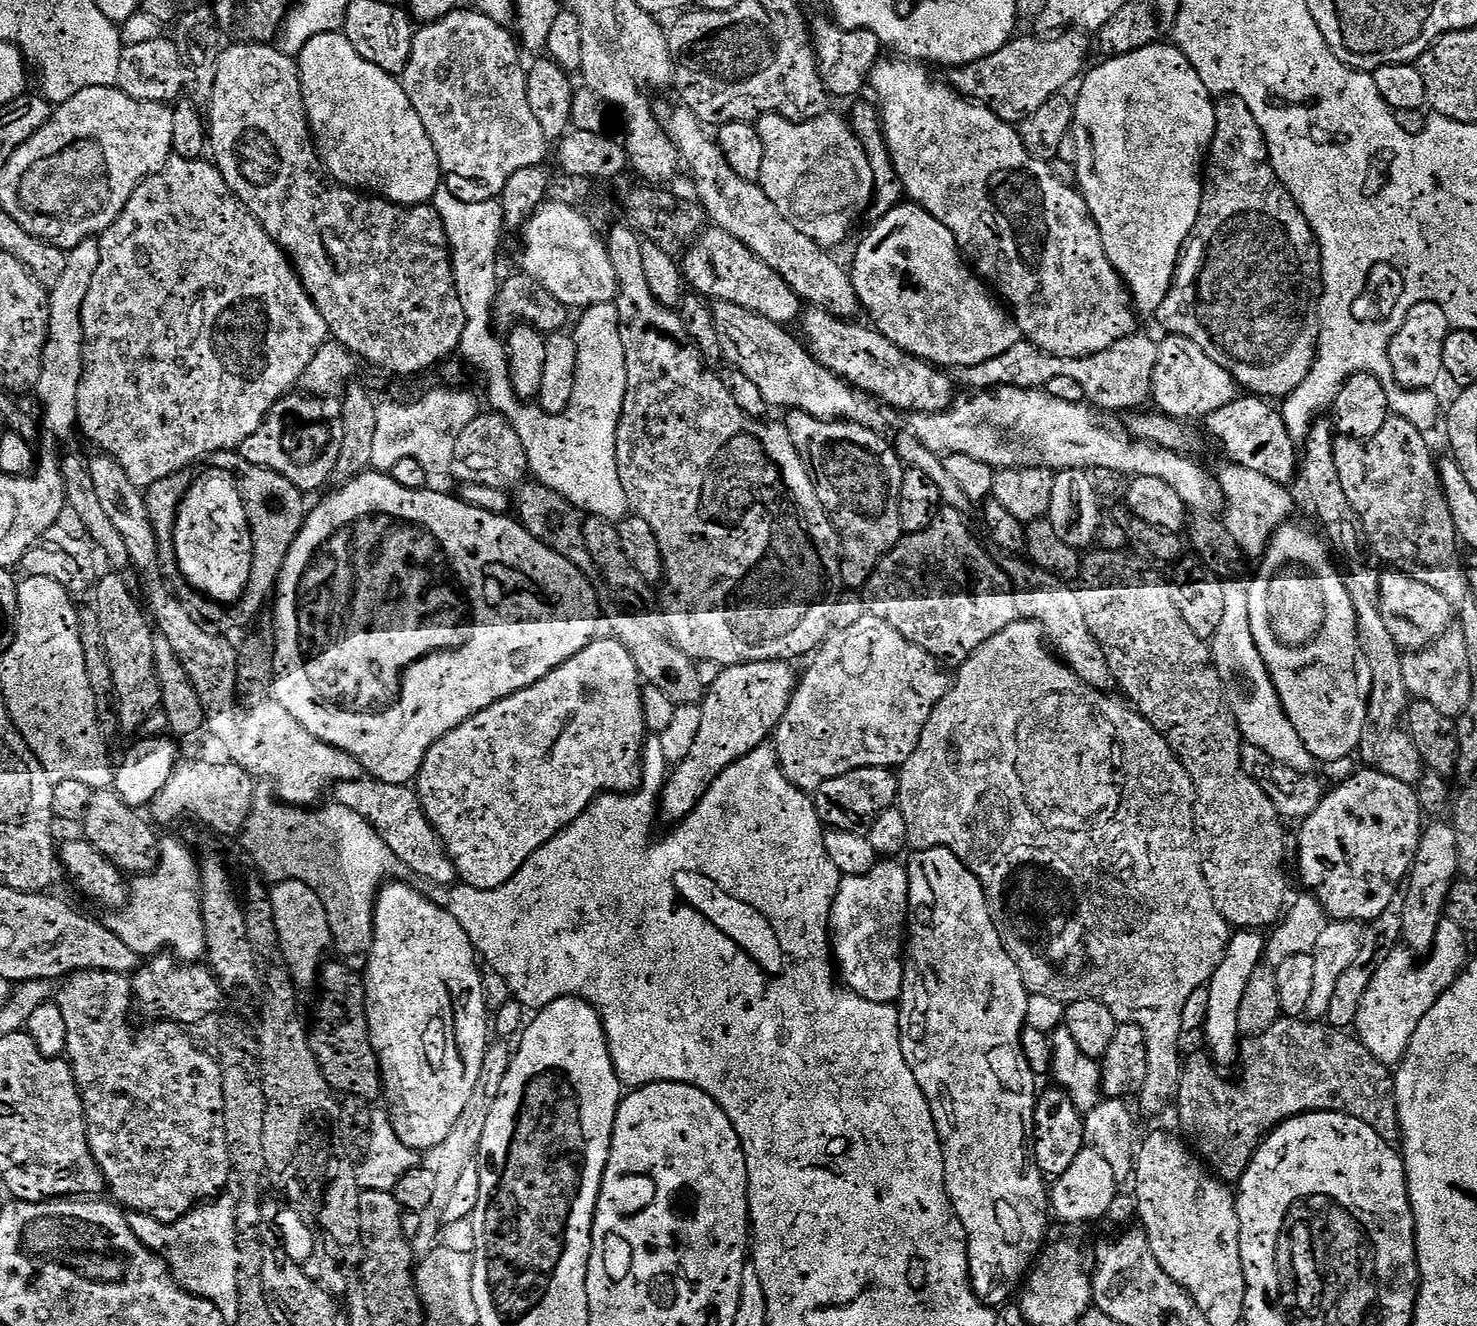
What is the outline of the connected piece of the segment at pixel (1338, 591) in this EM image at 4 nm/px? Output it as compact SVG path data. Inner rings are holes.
M1284 522L1279 525L1279 528L1273 533L1271 539L1269 539L1267 543L1267 548L1264 551L1264 555L1260 557L1258 560L1258 567L1255 569L1254 574L1257 576L1272 576L1272 568L1276 568L1276 572L1280 572L1280 568L1284 568L1284 564L1293 564L1293 562L1299 562L1299 564L1308 564L1308 568L1312 568L1312 572L1316 572L1316 580L1312 580L1312 584L1284 584L1284 588L1280 588L1280 584L1276 584L1276 580L1272 580L1272 584L1264 584L1264 580L1257 580L1257 578L1254 577L1254 575L1251 577L1250 583L1248 584L1246 588L1246 593L1248 597L1248 604L1249 604L1249 620L1250 620L1250 643L1251 647L1254 649L1255 655L1258 657L1260 655L1260 660L1262 663L1264 663L1264 668L1266 671L1268 671L1268 680L1270 681L1270 685L1274 688L1274 690L1277 692L1277 698L1280 699L1281 706L1284 708L1285 714L1288 716L1290 722L1294 726L1294 730L1297 731L1297 734L1300 735L1301 742L1305 744L1305 746L1309 750L1309 754L1313 756L1317 761L1324 760L1324 762L1331 762L1335 760L1343 760L1345 758L1350 757L1349 755L1351 754L1352 751L1355 750L1356 747L1359 746L1360 744L1360 739L1363 738L1364 734L1366 735L1366 725L1367 725L1367 716L1368 716L1368 695L1369 693L1366 691L1365 685L1362 683L1360 685L1360 674L1362 678L1362 672L1361 669L1359 668L1360 672L1358 669L1356 669L1356 662L1358 666L1358 651L1357 651L1357 645L1356 645L1356 614L1355 614L1355 606L1354 602L1350 598L1350 594L1347 593L1346 586L1344 585L1344 577L1341 575L1340 572L1336 573L1336 568L1334 565L1332 565L1332 560L1330 557L1328 557L1328 554L1330 555L1330 548L1327 543L1321 537L1319 536L1320 540L1318 537L1315 536L1314 533L1312 532L1307 532L1306 529L1304 528L1299 528L1298 525L1296 524L1290 524L1291 522ZM1272 588L1276 588L1276 592L1288 592L1288 596L1272 596Z

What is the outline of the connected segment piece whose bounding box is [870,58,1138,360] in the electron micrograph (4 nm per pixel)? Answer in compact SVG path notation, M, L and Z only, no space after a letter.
M907 58L891 59L881 59L876 67L872 69L870 92L872 88L873 94L876 95L874 100L878 105L880 122L884 129L884 141L888 147L888 153L892 155L892 165L896 168L896 176L900 180L903 195L911 203L920 205L934 218L938 218L938 222L942 222L942 226L946 226L946 230L950 230L950 234L954 234L957 246L970 261L971 267L993 289L996 287L1000 291L1001 297L999 296L999 299L1010 309L1023 339L1036 348L1049 352L1052 356L1074 360L1095 358L1098 354L1113 348L1115 344L1127 341L1129 339L1128 335L1136 328L1138 316L1134 311L1134 305L1128 295L1124 281L1116 273L1116 268L1108 261L1108 255L1100 237L1100 230L1096 227L1096 221L1088 213L1086 202L1079 191L1075 187L1067 188L1058 177L1052 176L1051 170L1048 169L1051 167L1047 163L1033 160L1030 153L1024 149L1024 143L1020 141L1019 131L1013 125L1005 124L1003 120L999 120L997 116L990 118L994 132L986 134L986 142L984 142L984 136L982 136L982 140L978 138L978 144L972 144L972 142L964 142L964 138L952 134L952 118L950 118L952 108L950 106L952 106L957 93L948 86L945 86L943 90L932 90L934 76L928 73L931 71L923 63L913 62Z

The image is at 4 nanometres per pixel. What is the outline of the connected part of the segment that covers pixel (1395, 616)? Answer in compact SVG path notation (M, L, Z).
M1385 571L1380 578L1380 612L1390 636L1403 651L1420 651L1447 632L1454 620L1454 606L1441 589L1426 586L1404 572Z

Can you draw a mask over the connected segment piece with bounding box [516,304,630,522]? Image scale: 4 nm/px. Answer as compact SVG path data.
M599 304L593 308L587 309L583 313L584 316L580 320L580 325L577 326L576 332L574 331L574 339L576 342L576 353L578 354L578 362L576 363L576 385L574 386L574 394L572 400L568 404L568 408L560 416L549 416L539 409L539 407L533 406L520 420L520 429L516 432L518 438L522 442L524 447L524 453L528 459L528 467L531 475L539 483L543 484L545 488L549 488L551 492L556 492L563 500L567 500L573 508L579 510L581 513L596 516L592 518L599 518L604 522L619 522L629 515L630 509L628 507L628 499L626 494L622 490L622 482L618 478L618 470L616 469L616 431L618 430L618 422L620 421L620 415L622 414L622 402L624 401L624 395L626 394L626 358L624 357L624 351L622 350L622 338L620 337L620 326L618 323L618 313L615 307L611 305Z

